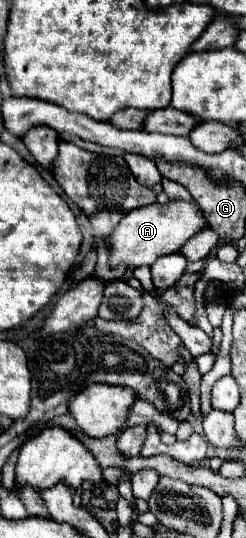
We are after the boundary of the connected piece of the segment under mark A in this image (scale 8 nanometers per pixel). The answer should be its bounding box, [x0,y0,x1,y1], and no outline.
[105,202,205,268]

